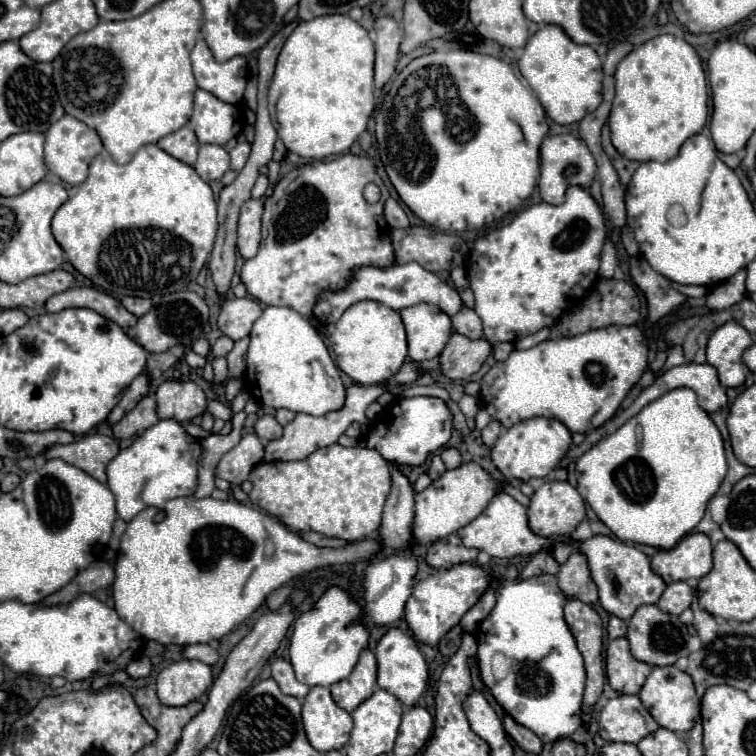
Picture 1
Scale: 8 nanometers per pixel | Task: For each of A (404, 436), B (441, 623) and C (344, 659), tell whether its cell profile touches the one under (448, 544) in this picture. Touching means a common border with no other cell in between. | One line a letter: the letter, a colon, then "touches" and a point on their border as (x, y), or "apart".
A: apart
B: touches (455, 564)
C: apart

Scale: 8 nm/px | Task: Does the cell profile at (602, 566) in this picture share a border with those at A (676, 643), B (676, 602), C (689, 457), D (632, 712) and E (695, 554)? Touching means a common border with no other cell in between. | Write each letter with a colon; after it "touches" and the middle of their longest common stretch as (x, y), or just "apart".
A: touches (639, 607)
B: touches (661, 593)
C: touches (623, 541)
D: apart
E: touches (656, 572)

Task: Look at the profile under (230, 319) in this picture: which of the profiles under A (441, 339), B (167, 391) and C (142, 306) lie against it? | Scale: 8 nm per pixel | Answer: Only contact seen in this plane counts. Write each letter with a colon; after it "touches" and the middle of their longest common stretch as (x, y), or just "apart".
A: apart
B: apart
C: apart

